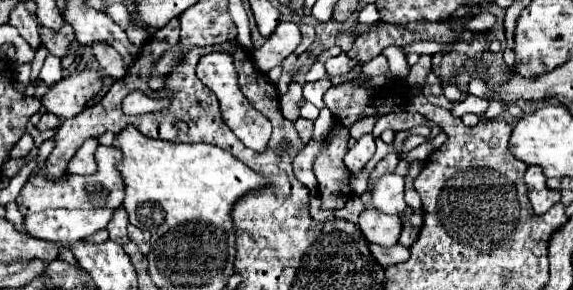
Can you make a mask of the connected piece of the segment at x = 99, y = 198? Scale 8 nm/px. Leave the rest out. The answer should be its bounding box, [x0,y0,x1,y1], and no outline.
[17,146,123,214]

